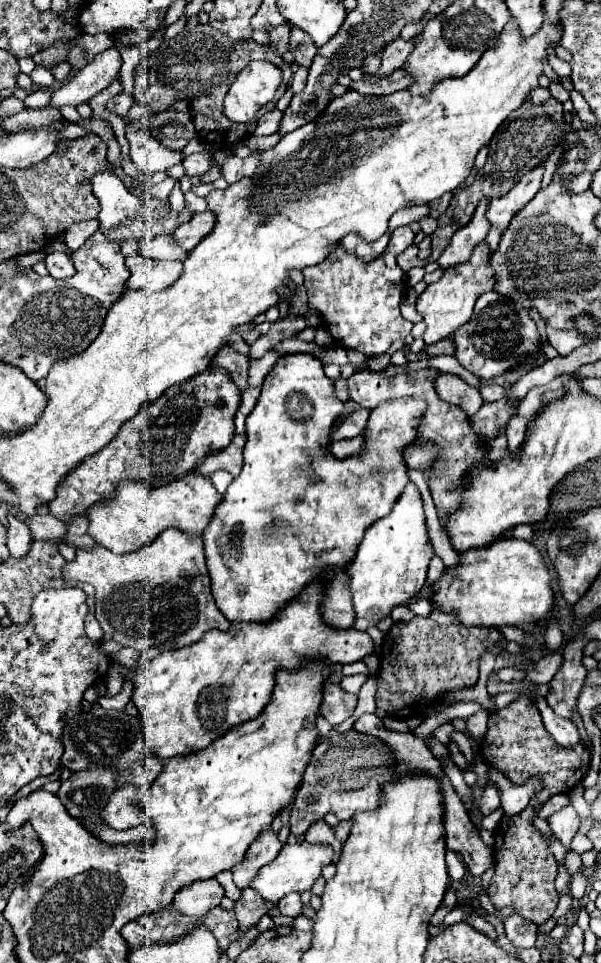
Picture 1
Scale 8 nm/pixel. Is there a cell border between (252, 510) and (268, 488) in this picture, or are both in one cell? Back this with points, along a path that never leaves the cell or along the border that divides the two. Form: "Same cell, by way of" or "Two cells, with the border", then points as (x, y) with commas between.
Same cell, by way of (257, 496)

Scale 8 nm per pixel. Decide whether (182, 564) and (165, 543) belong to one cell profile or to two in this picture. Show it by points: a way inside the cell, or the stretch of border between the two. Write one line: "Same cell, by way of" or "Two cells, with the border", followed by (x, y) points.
Same cell, by way of (179, 550)

